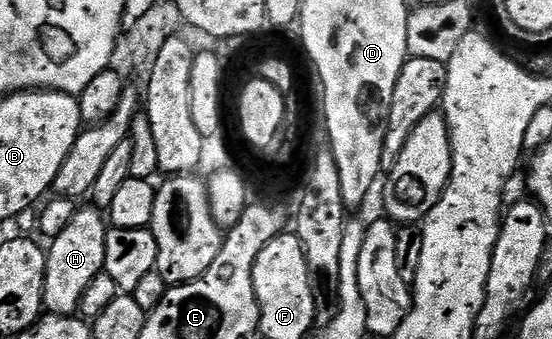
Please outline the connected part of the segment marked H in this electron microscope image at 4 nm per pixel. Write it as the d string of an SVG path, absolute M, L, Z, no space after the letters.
M95 207L87 208L77 208L74 219L70 219L66 231L51 238L46 249L48 262L44 280L44 309L57 317L73 316L79 310L86 287L90 287L90 283L94 283L97 275L104 272L106 235L109 226L101 210Z

